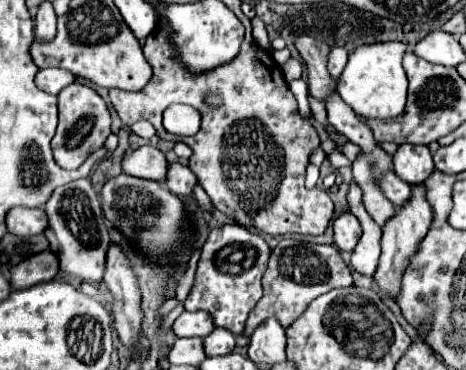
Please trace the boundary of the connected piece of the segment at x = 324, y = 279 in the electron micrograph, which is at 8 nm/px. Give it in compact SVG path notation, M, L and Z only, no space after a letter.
M284 237L270 253L268 269L262 277L264 297L258 301L258 305L250 313L244 333L252 335L252 331L268 317L278 317L278 321L282 321L284 327L290 327L290 323L306 311L312 299L320 297L322 293L328 293L330 289L350 287L350 285L352 285L352 271L342 261L334 245L306 243L302 247L296 247L296 239Z

